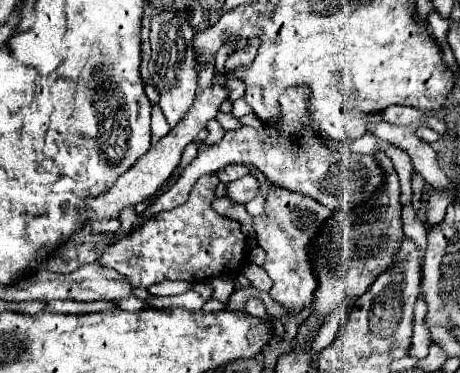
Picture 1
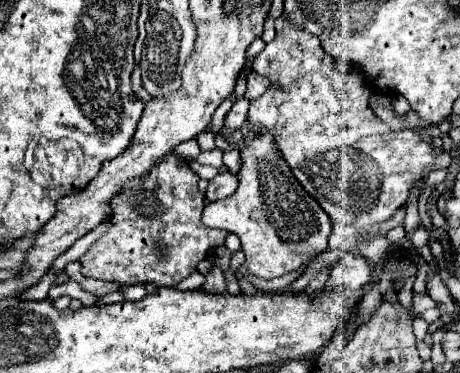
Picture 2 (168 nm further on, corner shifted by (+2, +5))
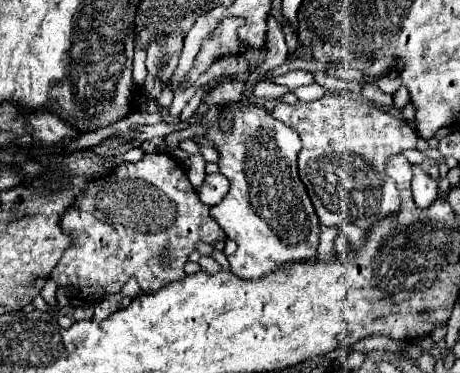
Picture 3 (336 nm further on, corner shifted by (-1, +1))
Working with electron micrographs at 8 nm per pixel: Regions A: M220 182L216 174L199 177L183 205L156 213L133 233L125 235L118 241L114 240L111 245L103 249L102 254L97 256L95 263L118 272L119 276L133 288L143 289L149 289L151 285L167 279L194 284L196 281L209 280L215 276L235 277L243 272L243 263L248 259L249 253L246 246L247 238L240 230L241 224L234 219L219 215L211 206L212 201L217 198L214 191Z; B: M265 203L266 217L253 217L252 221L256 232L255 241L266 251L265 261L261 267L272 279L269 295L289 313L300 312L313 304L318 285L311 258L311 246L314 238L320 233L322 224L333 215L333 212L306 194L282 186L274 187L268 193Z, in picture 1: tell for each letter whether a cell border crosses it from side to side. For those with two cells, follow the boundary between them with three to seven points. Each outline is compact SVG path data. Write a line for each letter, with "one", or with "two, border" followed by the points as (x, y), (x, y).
A: one
B: one

